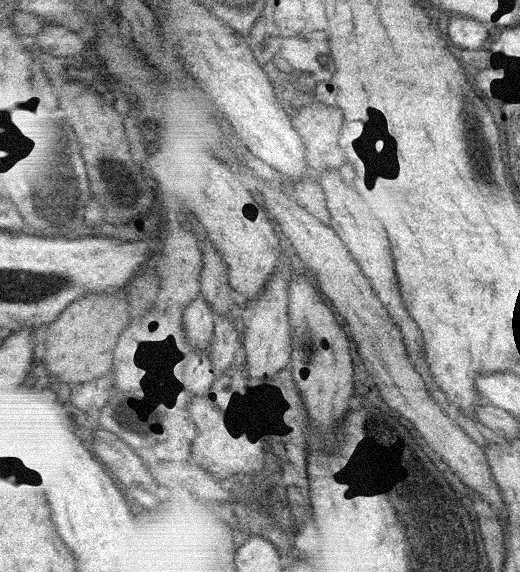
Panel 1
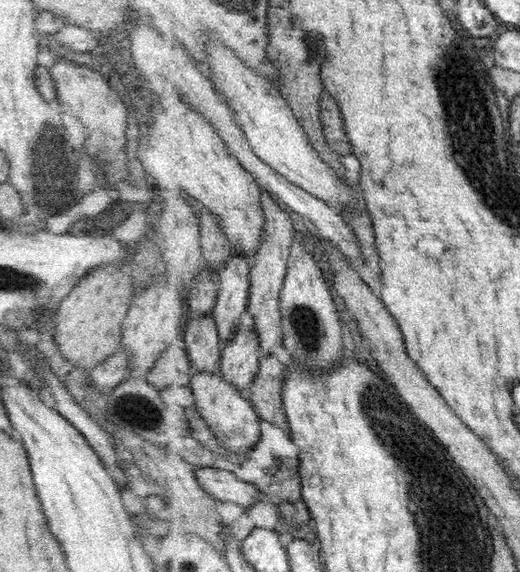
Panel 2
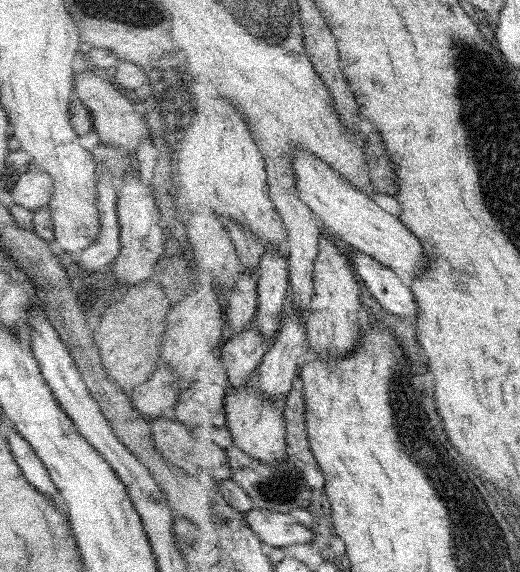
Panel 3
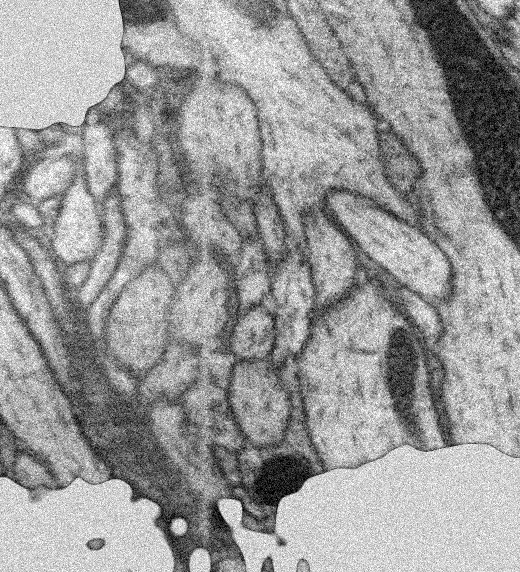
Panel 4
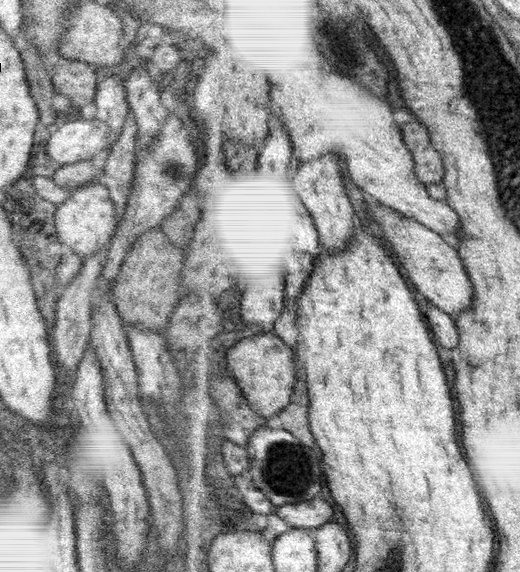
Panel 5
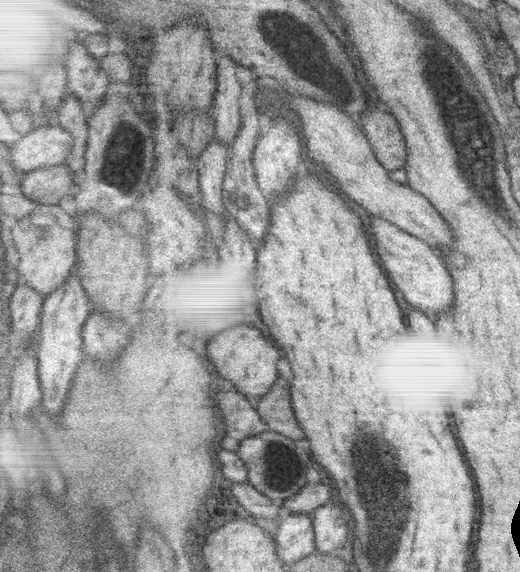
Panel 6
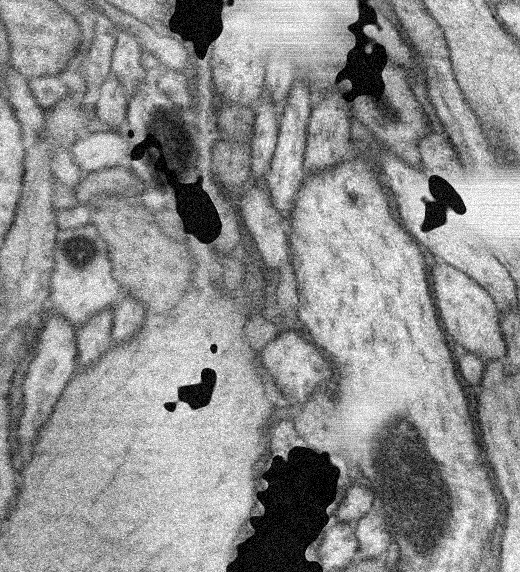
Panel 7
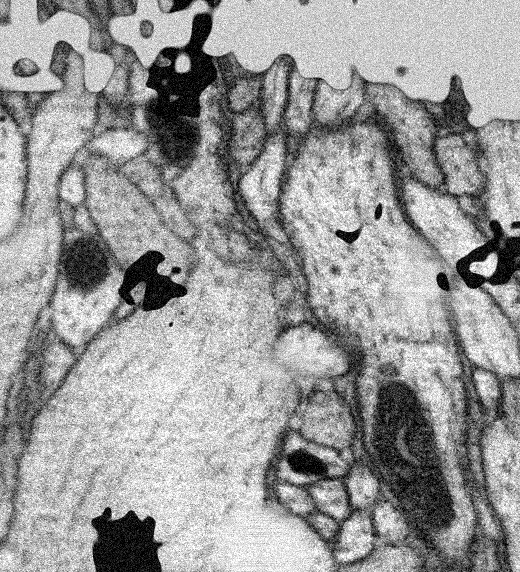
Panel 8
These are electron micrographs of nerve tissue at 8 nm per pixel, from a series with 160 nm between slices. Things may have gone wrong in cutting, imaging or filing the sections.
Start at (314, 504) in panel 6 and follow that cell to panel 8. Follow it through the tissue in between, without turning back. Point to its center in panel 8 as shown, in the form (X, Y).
(365, 488)

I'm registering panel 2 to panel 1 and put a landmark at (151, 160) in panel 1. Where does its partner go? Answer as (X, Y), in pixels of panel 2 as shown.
(149, 157)

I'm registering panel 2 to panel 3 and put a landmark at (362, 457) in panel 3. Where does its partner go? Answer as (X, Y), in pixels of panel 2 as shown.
(332, 418)

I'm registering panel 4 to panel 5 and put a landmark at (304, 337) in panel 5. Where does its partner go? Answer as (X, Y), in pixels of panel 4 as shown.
(304, 350)

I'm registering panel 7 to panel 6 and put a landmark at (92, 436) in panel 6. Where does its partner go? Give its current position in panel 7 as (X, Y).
(122, 447)

